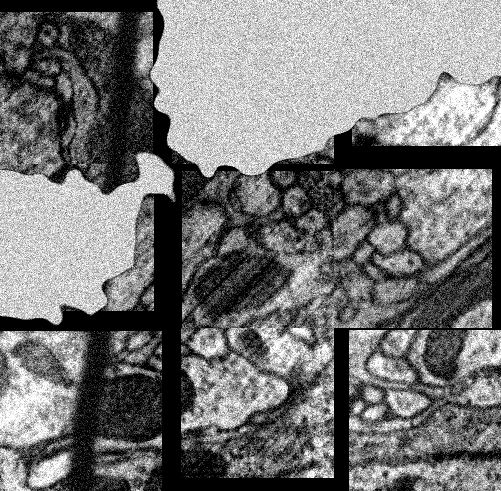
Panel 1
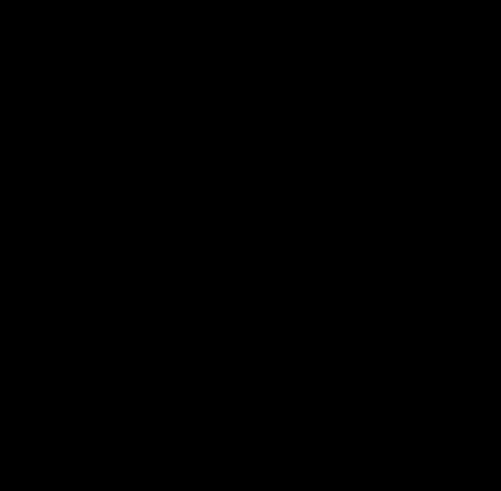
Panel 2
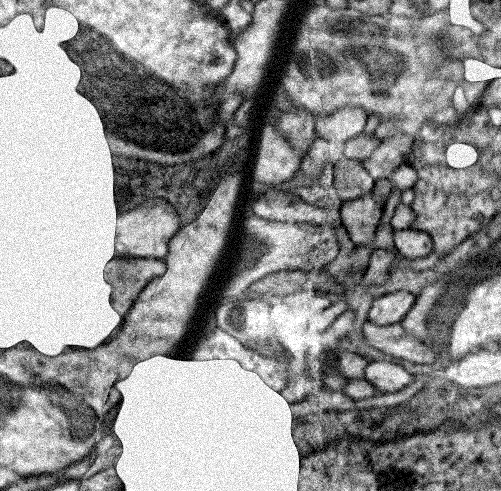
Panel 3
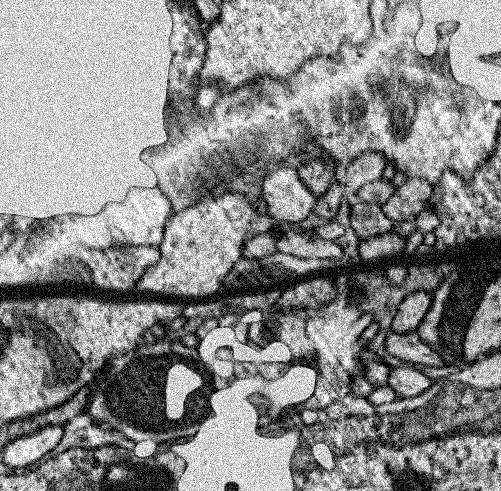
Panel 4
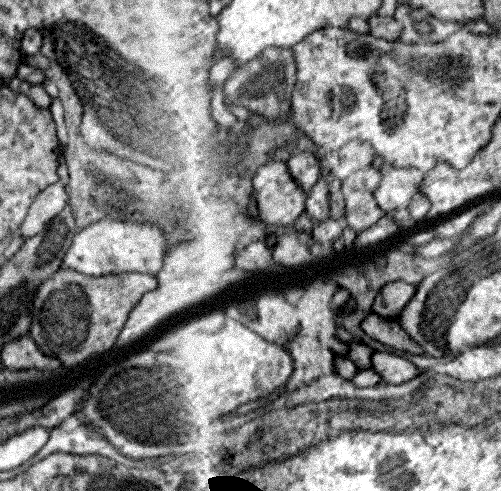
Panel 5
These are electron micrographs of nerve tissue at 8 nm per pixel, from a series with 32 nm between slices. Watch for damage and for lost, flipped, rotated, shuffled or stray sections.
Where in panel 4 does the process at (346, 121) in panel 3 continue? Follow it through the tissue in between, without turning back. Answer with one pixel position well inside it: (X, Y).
(362, 172)

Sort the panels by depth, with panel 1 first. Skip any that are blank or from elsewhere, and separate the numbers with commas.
1, 5, 4, 3

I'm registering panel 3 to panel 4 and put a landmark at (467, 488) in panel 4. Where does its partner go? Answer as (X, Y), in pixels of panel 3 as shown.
(453, 483)

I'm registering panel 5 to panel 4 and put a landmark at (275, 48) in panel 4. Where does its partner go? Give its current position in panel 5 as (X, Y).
(284, 21)

